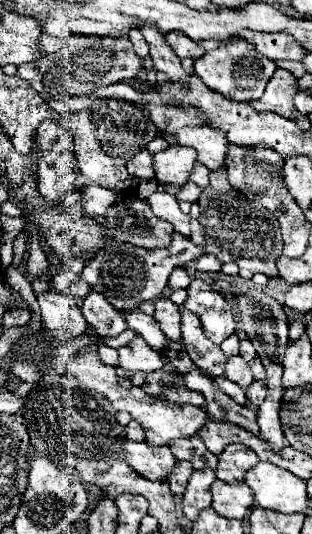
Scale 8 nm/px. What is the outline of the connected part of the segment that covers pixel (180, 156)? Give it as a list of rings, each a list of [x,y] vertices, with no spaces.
[[[169,145],[165,151],[153,155],[155,179],[159,183],[185,185],[189,181],[189,173],[197,163],[195,149],[183,145]]]

